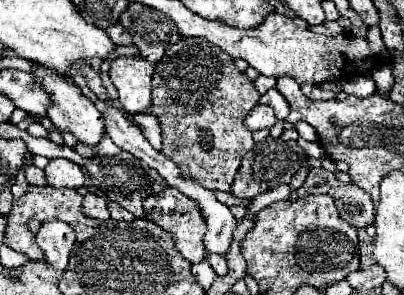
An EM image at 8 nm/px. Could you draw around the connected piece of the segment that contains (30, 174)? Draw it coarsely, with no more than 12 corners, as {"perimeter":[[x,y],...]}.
{"perimeter":[[34,164],[26,168],[26,180],[32,186],[44,186],[46,174]]}

